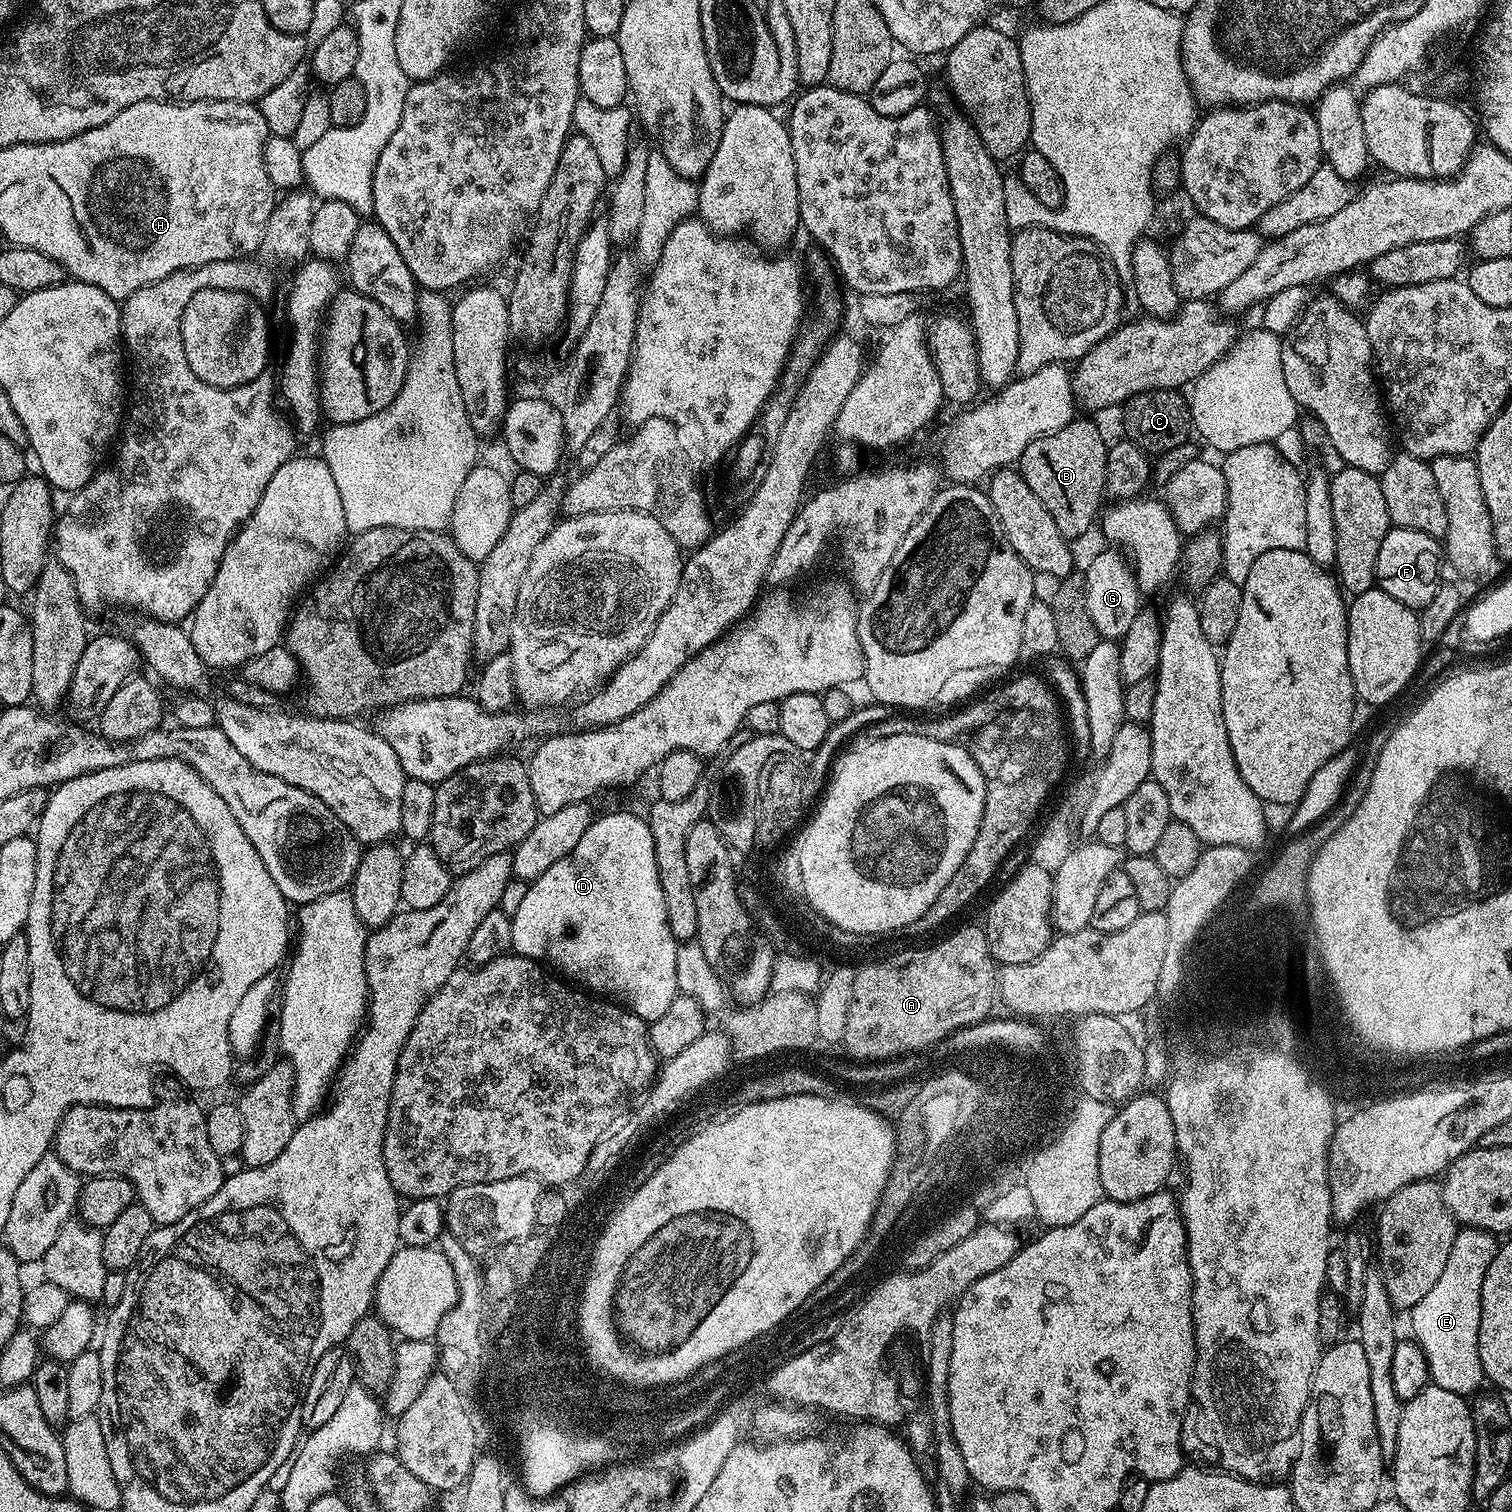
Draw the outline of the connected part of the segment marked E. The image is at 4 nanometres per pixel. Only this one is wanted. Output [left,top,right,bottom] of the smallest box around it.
[1410,1250,1486,1398]

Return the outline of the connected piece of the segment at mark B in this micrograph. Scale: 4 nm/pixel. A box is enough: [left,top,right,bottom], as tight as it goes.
[1018,418,1109,542]

